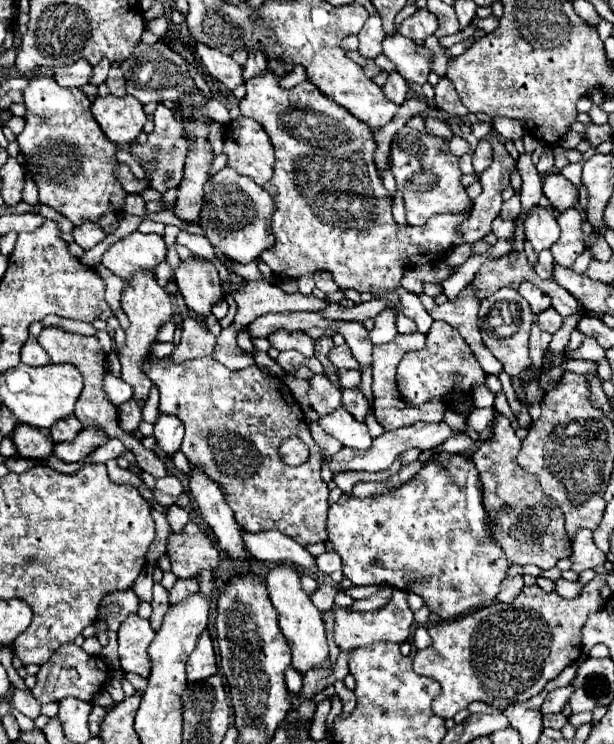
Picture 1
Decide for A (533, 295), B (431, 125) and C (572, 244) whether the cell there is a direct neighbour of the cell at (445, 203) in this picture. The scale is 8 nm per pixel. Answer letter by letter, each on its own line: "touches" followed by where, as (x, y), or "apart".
A: apart
B: touches (438, 136)
C: apart

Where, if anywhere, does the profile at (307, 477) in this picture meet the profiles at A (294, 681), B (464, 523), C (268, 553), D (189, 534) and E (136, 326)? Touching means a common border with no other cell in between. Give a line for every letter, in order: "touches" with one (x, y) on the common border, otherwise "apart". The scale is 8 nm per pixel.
A: apart
B: touches (326, 524)
C: touches (279, 531)
D: apart
E: touches (143, 371)

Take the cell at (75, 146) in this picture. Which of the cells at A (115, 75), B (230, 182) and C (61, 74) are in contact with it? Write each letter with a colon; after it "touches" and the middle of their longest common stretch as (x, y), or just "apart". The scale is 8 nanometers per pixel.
A: apart
B: apart
C: touches (63, 86)

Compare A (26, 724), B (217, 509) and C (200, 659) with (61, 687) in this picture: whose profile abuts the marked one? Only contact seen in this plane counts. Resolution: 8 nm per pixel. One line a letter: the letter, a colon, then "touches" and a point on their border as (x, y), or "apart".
A: apart
B: apart
C: apart

